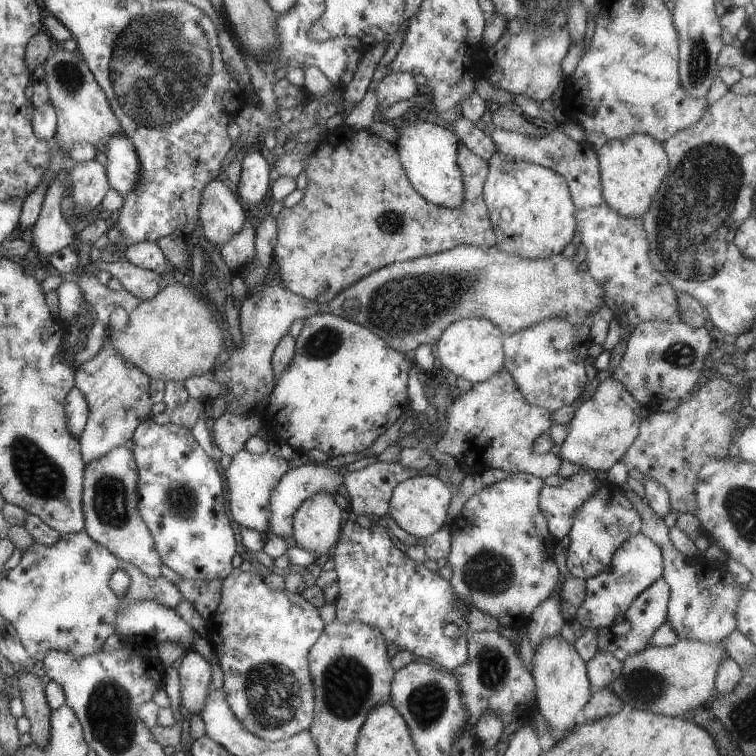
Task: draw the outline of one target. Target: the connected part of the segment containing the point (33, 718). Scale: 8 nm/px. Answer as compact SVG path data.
M17 671L16 677L20 688L20 699L24 710L24 717L30 722L28 732L34 743L44 747L49 734L49 715L44 688L37 679L39 671Z

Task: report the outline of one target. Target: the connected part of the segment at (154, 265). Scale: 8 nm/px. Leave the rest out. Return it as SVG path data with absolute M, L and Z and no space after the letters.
M141 241L130 244L123 252L123 258L135 266L153 271L162 276L170 268L169 262L155 241Z

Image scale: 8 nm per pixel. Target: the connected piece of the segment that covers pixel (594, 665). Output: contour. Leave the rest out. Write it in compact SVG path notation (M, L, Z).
M597 651L585 666L590 690L593 691L607 687L612 680L615 680L620 675L622 662L613 657L610 652Z

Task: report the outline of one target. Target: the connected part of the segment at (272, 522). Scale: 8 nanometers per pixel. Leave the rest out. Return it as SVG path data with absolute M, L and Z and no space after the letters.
M308 463L293 469L288 469L281 476L271 493L268 504L268 528L265 530L265 533L291 537L292 516L298 504L306 498L313 496L315 493L334 494L337 488L342 487L342 473L340 469Z

